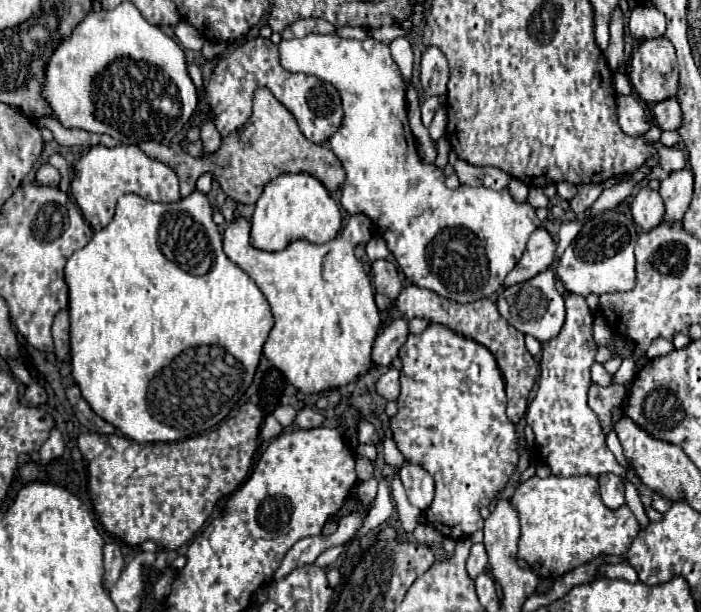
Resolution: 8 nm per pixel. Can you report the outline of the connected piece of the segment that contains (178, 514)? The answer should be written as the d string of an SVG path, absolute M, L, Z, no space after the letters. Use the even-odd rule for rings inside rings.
M242 404L232 418L224 420L216 429L180 442L138 444L116 434L80 434L78 448L88 462L90 498L100 522L112 536L120 538L128 546L138 546L146 540L154 540L164 552L178 550L204 526L212 514L214 504L222 496L232 494L246 480L254 452L258 448L262 420L264 414L256 404Z

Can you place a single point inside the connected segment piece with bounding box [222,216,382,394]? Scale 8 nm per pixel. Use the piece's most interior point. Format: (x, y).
(325, 321)

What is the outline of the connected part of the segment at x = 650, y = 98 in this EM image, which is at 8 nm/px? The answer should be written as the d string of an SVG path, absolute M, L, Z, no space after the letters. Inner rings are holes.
M652 38L652 40L640 42L630 56L628 76L634 90L638 92L638 98L644 104L658 104L662 100L674 98L678 90L678 62L676 62L674 46L666 38Z

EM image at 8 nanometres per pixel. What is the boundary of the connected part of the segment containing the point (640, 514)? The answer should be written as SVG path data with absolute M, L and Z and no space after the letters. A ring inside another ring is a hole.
M624 478L624 482L626 482L626 504L628 504L628 508L634 512L634 516L638 518L638 522L640 522L640 526L644 528L646 524L648 524L648 516L646 516L646 512L644 512L644 508L642 508L642 502L640 502L640 496L638 496L638 492L636 492L636 488Z

